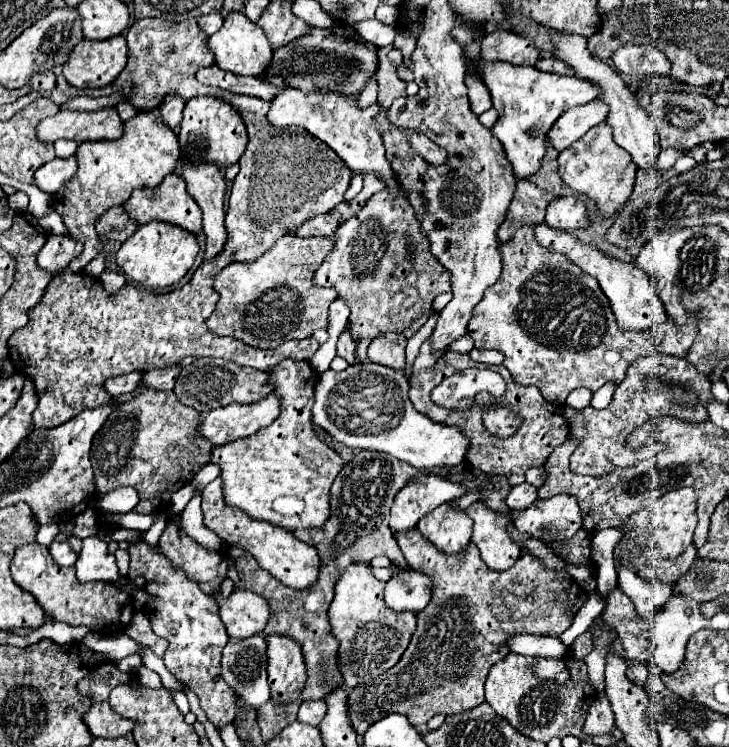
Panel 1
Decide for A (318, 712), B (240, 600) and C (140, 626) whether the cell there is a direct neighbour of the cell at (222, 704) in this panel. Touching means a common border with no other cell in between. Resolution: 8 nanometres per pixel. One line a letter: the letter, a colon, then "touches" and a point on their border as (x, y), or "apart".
A: apart
B: touches (221, 620)
C: touches (155, 632)

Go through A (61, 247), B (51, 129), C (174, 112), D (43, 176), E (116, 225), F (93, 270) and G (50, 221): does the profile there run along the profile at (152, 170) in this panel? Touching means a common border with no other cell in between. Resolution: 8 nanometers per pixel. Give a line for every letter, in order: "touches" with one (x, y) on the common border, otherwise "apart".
A: touches (81, 249)
B: touches (105, 139)
C: touches (163, 121)
D: touches (70, 178)
E: touches (99, 217)
F: touches (90, 260)
G: touches (62, 220)

